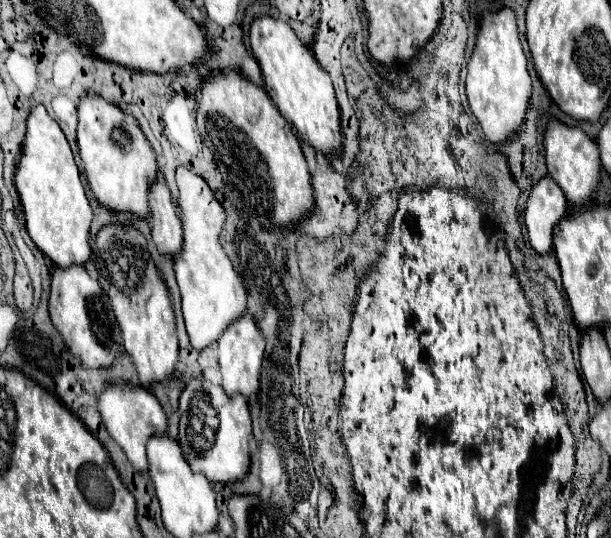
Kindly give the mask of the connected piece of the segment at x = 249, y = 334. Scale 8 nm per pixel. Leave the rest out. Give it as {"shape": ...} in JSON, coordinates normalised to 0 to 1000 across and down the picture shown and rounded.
{"shape":[[[409,578],[393,586],[386,600],[376,600],[373,612],[357,630],[357,652],[360,652],[360,690],[363,690],[363,719],[373,734],[396,730],[409,738],[422,727],[422,704],[426,704],[426,682],[432,664],[432,626],[412,589]]]}

